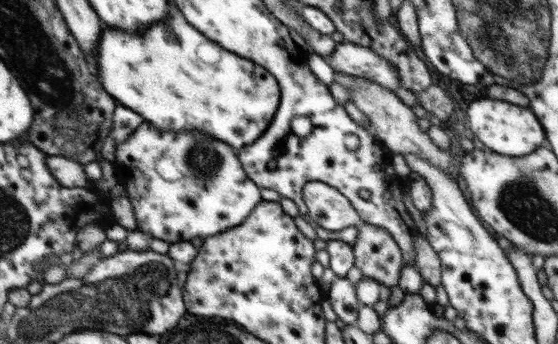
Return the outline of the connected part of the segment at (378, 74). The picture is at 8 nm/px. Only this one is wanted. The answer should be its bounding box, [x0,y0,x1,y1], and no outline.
[326,41,402,91]

